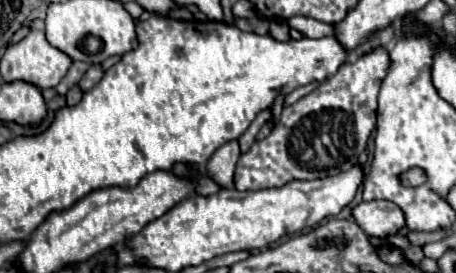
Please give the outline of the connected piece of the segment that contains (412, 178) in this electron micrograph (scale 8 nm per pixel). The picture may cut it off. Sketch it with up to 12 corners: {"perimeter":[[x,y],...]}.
{"perimeter":[[410,169],[402,175],[402,183],[416,187],[426,181],[422,169]]}

